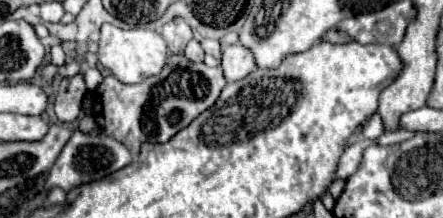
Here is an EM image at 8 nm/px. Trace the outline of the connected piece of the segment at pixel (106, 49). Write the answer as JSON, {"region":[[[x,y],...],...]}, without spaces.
{"region":[[[102,25],[100,31],[100,51],[98,59],[104,67],[108,67],[122,83],[140,83],[146,77],[158,75],[166,63],[166,57],[180,55],[180,53],[170,53],[168,43],[162,39],[162,35],[150,31],[150,29],[120,29],[114,25]]]}

